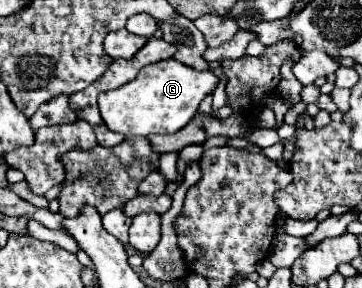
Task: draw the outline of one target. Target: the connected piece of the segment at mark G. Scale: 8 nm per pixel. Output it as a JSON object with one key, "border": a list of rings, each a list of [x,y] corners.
{"border":[[[169,58],[165,62],[145,66],[135,80],[129,84],[103,92],[99,96],[101,118],[105,120],[111,132],[131,136],[151,136],[151,134],[173,134],[181,130],[197,112],[199,102],[211,94],[217,86],[219,78],[211,70],[191,70]]]}

